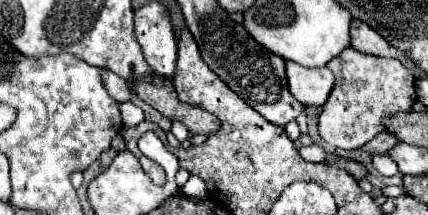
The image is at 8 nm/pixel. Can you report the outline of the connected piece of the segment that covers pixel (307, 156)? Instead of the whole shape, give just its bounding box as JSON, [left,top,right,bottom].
[298,144,326,162]

